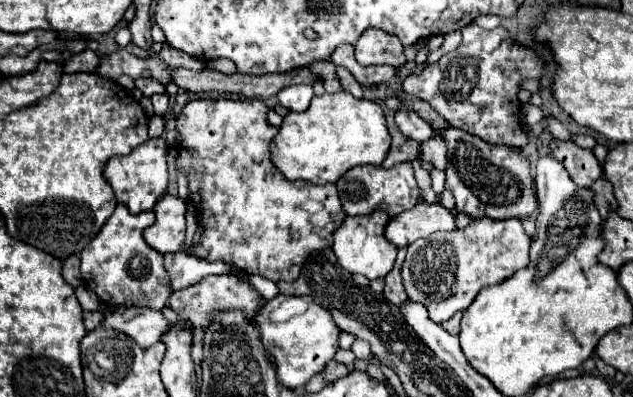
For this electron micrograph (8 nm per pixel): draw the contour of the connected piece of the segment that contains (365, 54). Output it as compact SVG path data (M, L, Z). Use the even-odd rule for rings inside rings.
M366 29L356 43L356 61L364 67L368 65L402 67L406 57L398 37L388 35L382 29Z

